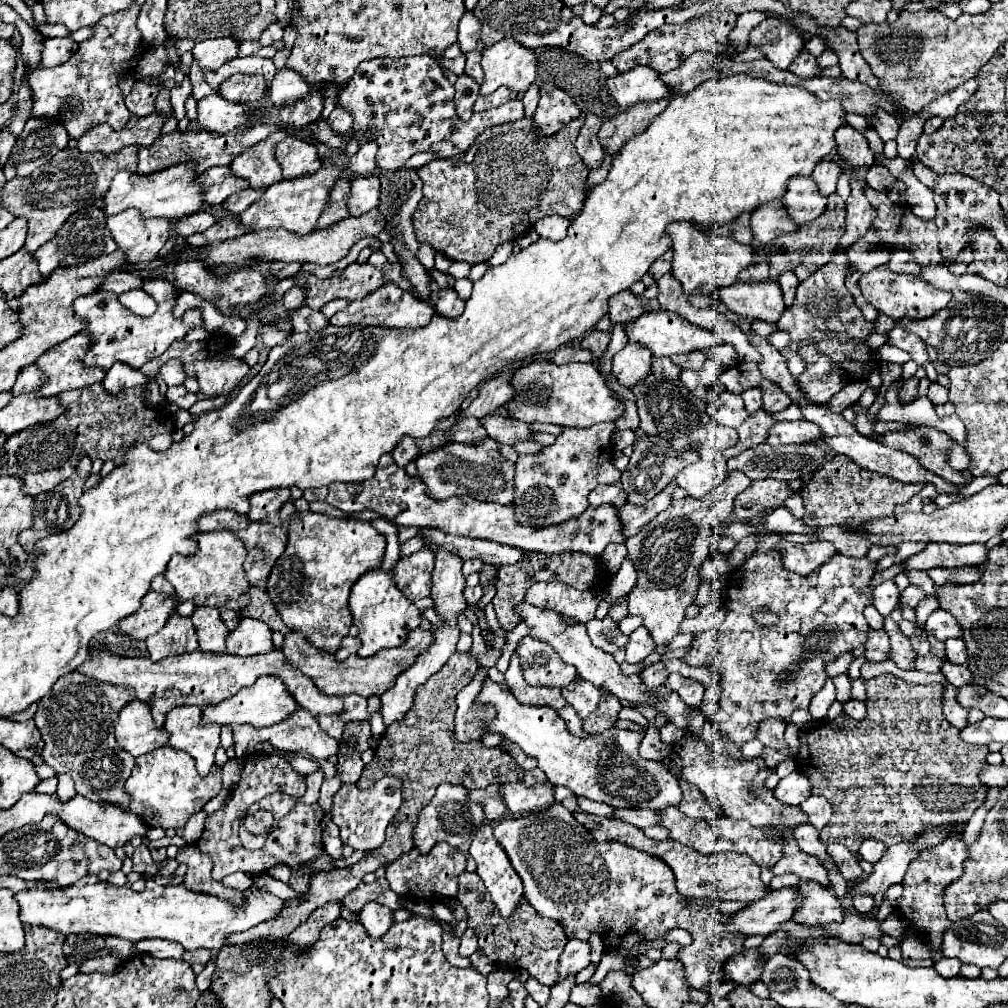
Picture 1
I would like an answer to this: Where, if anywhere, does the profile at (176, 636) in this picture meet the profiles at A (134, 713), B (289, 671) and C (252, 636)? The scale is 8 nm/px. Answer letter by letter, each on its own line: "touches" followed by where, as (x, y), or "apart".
A: apart
B: touches (172, 655)
C: apart

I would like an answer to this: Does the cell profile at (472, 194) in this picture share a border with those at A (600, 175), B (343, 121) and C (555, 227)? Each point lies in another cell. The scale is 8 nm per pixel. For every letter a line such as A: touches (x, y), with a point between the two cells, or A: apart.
A: touches (586, 181)
B: apart
C: touches (550, 215)

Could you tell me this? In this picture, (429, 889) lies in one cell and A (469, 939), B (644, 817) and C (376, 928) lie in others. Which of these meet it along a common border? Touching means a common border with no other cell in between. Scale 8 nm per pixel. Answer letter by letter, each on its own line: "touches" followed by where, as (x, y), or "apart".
A: apart
B: apart
C: apart

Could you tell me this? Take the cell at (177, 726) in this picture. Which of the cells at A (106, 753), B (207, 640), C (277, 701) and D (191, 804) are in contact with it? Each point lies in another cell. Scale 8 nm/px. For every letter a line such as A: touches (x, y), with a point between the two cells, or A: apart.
A: apart
B: apart
C: touches (208, 722)
D: touches (192, 760)

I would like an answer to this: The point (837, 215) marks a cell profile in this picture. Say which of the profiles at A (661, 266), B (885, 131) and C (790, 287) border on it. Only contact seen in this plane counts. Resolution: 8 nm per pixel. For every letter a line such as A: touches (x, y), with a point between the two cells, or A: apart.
A: apart
B: apart
C: touches (792, 272)

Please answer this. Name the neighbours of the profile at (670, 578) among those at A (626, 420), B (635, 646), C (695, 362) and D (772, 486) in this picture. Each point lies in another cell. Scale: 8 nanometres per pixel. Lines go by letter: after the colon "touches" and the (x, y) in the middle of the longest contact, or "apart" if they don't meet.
A: apart
B: touches (651, 635)
C: apart
D: touches (744, 489)

